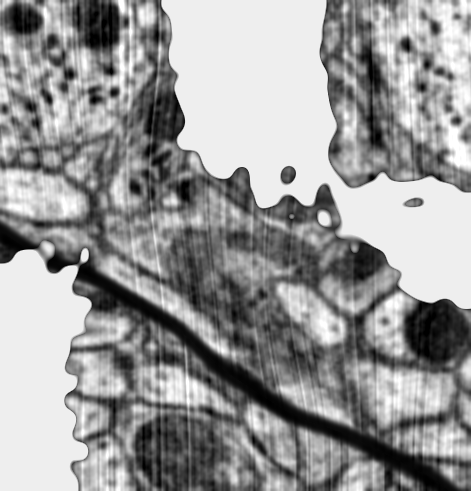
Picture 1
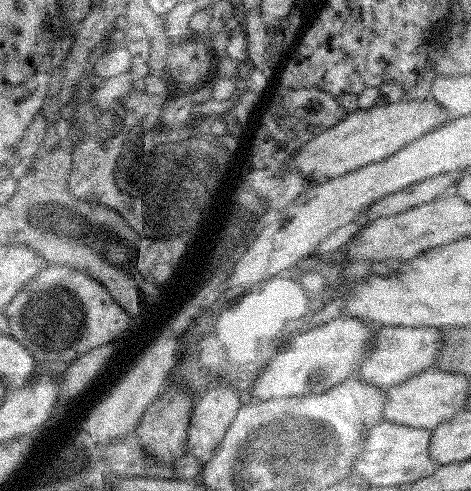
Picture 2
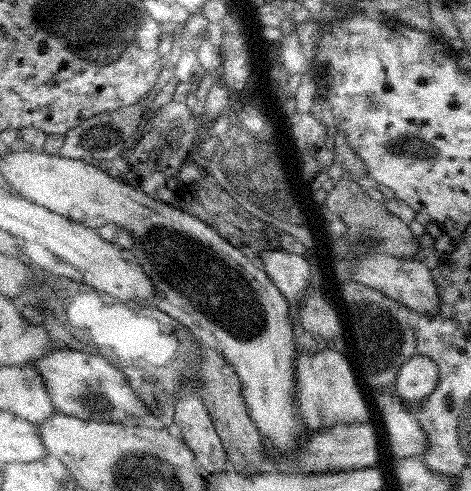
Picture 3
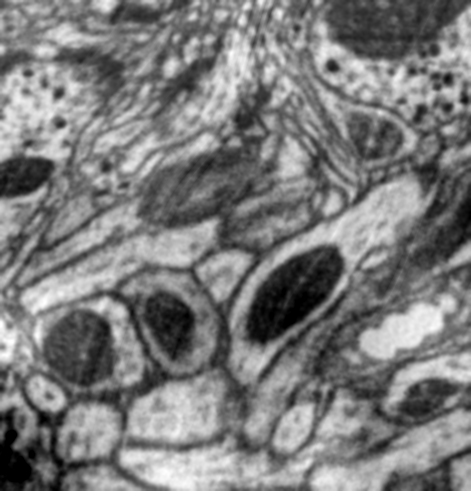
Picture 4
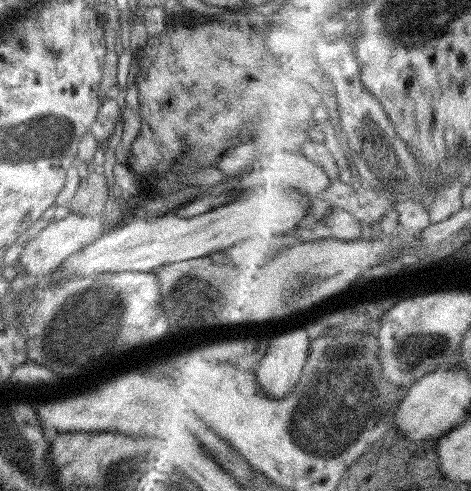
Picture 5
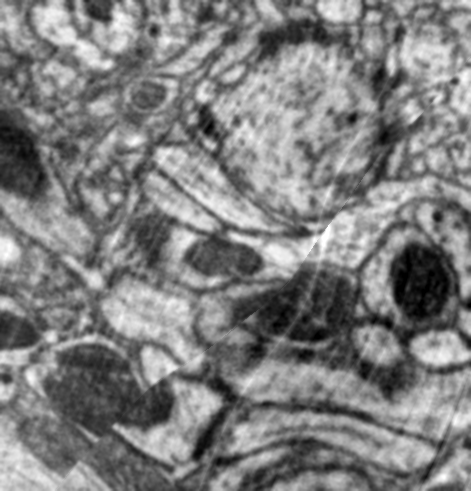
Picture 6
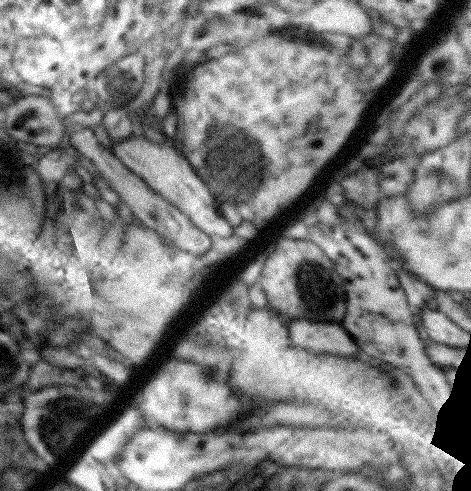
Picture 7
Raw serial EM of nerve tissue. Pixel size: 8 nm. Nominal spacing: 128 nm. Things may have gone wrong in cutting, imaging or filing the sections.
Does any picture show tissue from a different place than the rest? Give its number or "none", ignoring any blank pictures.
none

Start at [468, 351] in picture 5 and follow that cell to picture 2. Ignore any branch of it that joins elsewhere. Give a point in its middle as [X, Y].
[398, 351]

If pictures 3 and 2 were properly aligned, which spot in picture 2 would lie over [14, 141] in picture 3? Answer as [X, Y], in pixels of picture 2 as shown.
[391, 96]

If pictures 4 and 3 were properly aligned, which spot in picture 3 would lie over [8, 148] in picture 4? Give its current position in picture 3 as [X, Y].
[411, 122]

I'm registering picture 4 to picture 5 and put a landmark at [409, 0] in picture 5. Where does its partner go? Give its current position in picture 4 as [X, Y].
[379, 6]

